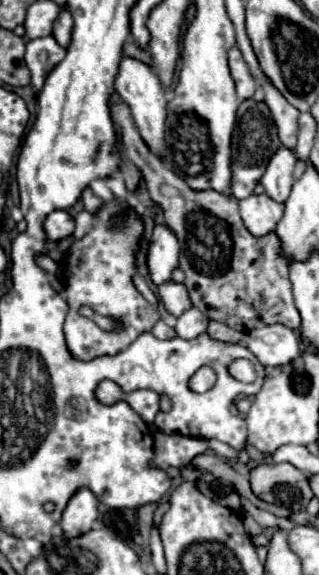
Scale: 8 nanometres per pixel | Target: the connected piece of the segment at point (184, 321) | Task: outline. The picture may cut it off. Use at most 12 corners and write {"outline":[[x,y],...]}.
{"outline":[[196,307],[178,317],[176,333],[194,339],[206,331],[210,319]]}

